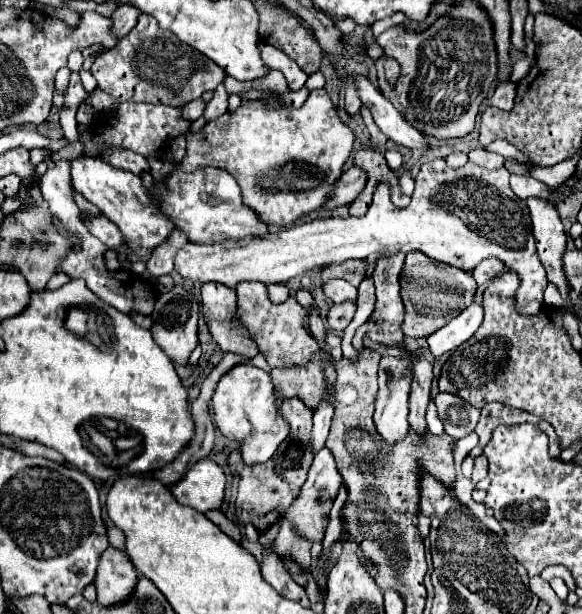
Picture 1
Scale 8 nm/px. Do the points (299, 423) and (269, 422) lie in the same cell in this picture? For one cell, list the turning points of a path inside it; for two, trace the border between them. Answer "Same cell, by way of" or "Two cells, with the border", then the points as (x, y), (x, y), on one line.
Two cells, with the border (265, 462), (274, 456), (276, 449), (283, 444), (284, 439), (290, 434), (289, 423), (280, 415), (278, 402)

